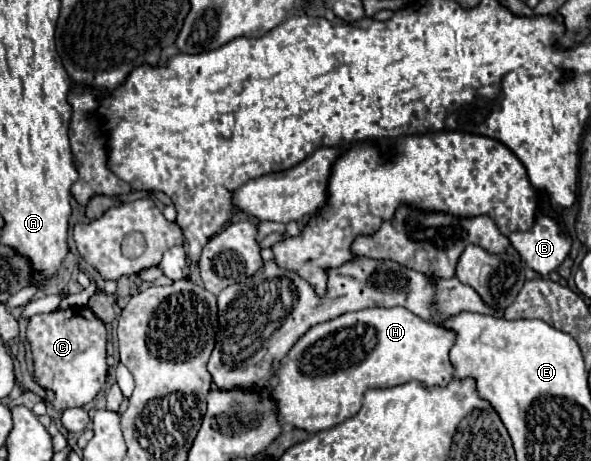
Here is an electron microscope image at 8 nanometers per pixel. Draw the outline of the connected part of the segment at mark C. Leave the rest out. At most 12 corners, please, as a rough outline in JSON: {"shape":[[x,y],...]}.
{"shape":[[87,306],[33,316],[33,380],[55,410],[107,378],[107,328]]}

